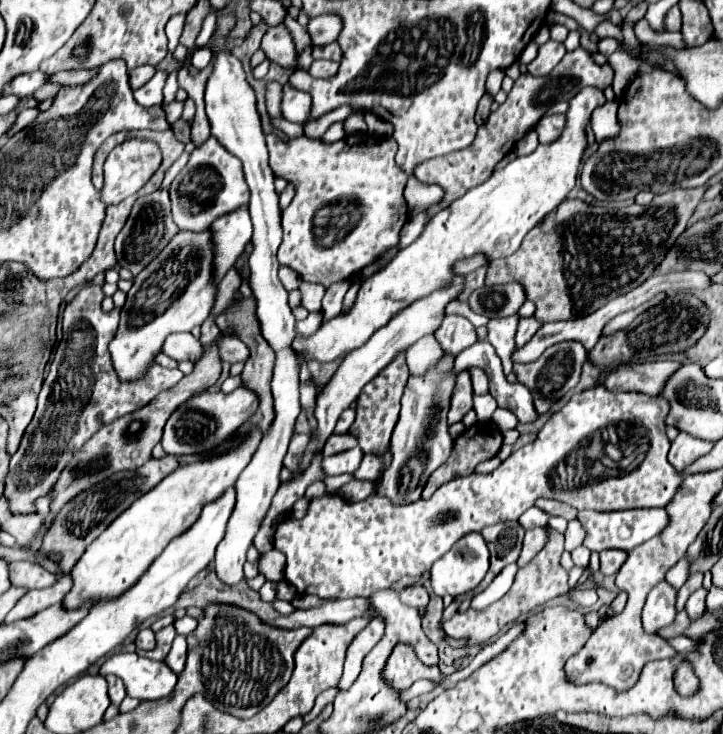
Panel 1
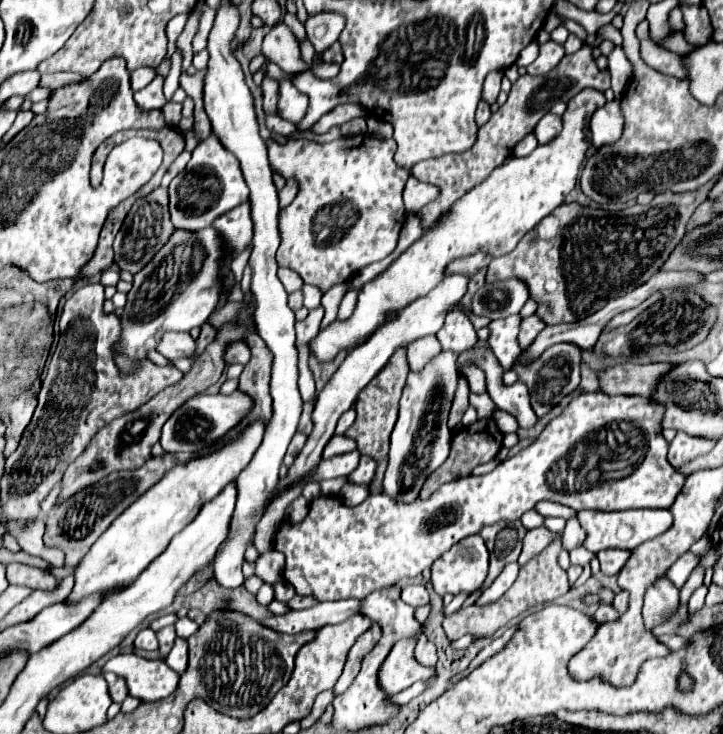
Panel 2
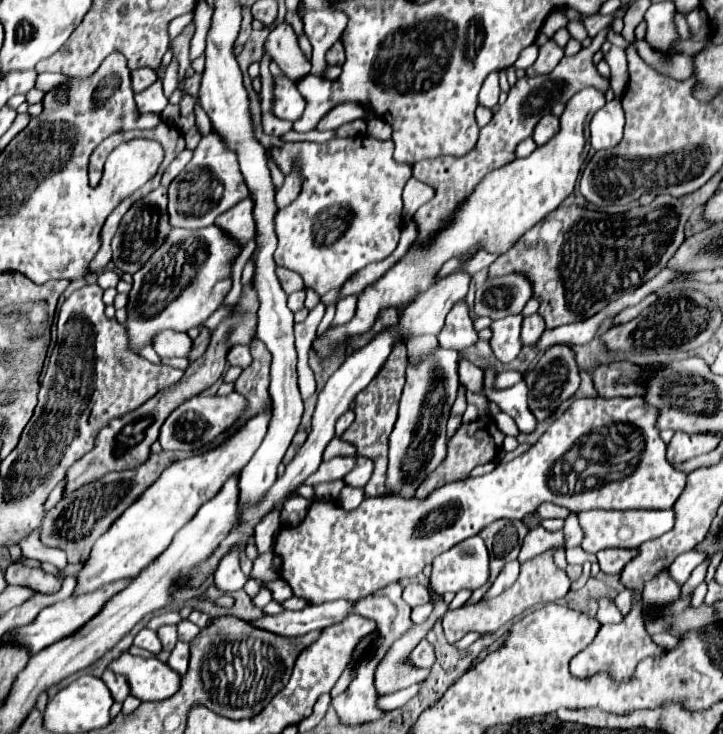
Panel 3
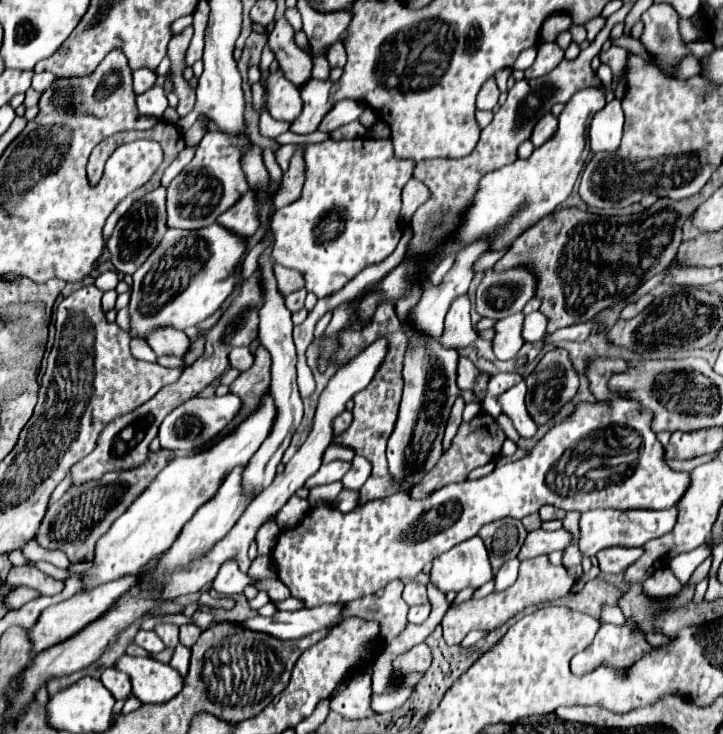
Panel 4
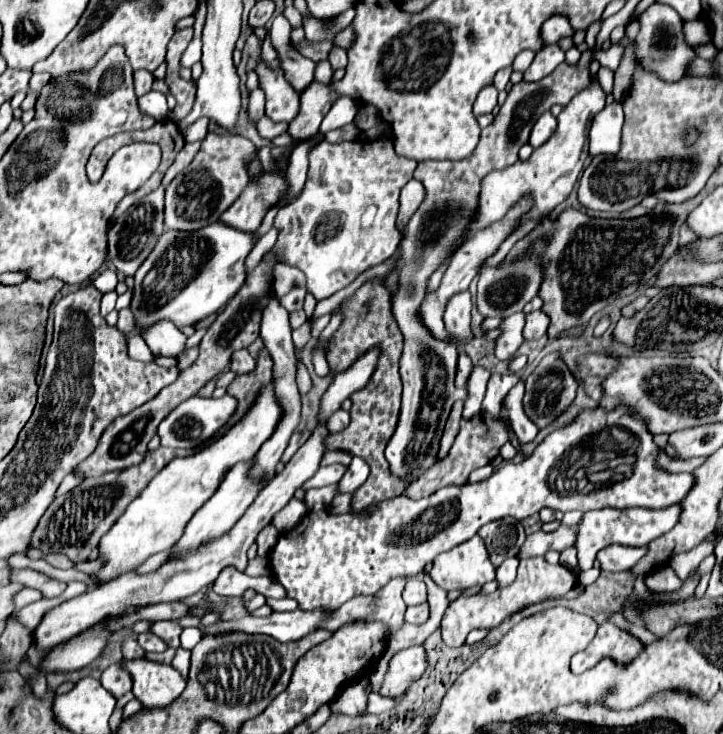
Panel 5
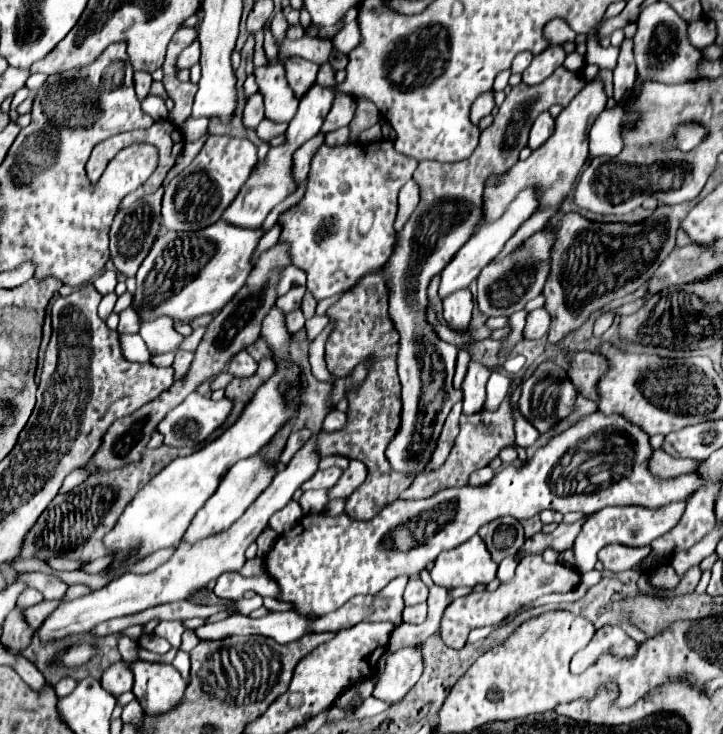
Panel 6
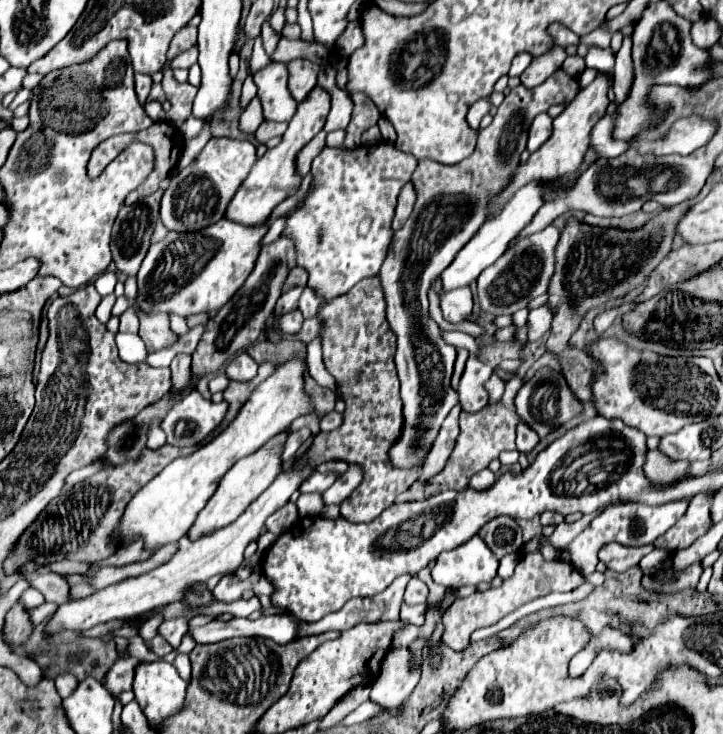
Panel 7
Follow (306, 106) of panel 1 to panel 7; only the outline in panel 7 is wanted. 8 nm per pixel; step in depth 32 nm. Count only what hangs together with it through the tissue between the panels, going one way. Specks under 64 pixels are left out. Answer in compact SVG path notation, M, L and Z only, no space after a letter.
M270 62L266 68L254 72L254 82L258 86L266 120L289 123L294 116L298 103L292 98L286 80L286 64Z

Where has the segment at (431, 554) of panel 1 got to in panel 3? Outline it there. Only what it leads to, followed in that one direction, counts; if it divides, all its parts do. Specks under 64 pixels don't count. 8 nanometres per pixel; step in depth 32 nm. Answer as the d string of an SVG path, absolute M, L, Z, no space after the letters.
M594 396L594 398L574 398L570 408L558 418L554 420L548 430L540 436L540 440L530 446L522 456L510 460L510 462L500 462L490 474L484 474L484 476L478 476L478 478L464 478L464 480L458 480L458 482L450 482L438 490L434 490L430 494L430 498L426 500L402 500L402 496L370 496L366 498L358 508L350 510L350 512L344 512L344 508L340 508L334 500L314 500L312 506L310 506L310 512L306 514L306 518L302 520L302 524L298 526L282 526L282 530L278 532L276 536L276 544L274 544L274 552L278 552L282 556L282 580L286 580L294 594L300 596L300 598L306 598L310 600L312 604L322 604L322 602L332 602L332 600L338 600L338 598L344 598L344 600L360 600L360 598L366 598L368 594L392 584L392 582L398 582L402 578L414 578L418 576L426 566L430 566L434 562L436 556L440 556L442 552L450 550L454 544L478 534L484 526L500 520L500 518L508 518L508 520L522 520L528 512L534 512L538 508L538 504L542 502L554 502L558 506L564 506L564 508L570 508L572 512L582 512L582 510L594 510L594 508L600 508L600 510L630 510L630 508L654 508L654 510L664 510L664 508L672 508L674 506L674 500L678 500L678 496L682 494L682 488L686 484L686 474L678 472L668 460L666 460L666 442L660 438L660 430L656 428L656 422L658 422L658 416L660 416L660 410L658 408L650 408L644 404L644 400L640 396L634 396L634 398L602 398L602 396Z

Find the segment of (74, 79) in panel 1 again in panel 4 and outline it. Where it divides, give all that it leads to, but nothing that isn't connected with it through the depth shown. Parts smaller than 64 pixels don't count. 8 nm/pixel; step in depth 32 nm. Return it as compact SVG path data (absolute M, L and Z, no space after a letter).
M42 72L42 74L36 74L34 80L32 80L32 88L38 90L38 92L44 92L46 88L50 88L52 84L56 84L58 76L50 74L50 72Z

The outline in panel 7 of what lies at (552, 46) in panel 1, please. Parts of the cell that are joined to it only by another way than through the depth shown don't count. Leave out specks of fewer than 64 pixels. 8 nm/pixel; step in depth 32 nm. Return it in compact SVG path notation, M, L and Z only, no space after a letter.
M562 46L550 48L546 54L534 58L532 64L522 72L522 76L520 76L522 84L526 88L534 88L534 86L542 84L548 76L552 76L556 72L556 68L562 66L564 58L566 58L566 52Z

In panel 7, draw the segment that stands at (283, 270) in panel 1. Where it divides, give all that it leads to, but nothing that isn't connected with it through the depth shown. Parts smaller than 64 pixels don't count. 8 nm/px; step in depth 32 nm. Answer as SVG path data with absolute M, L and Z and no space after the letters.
M298 266L290 268L290 272L288 272L288 276L286 276L284 284L282 284L282 292L288 292L292 286L306 286L306 278L308 278L306 270L302 270Z

